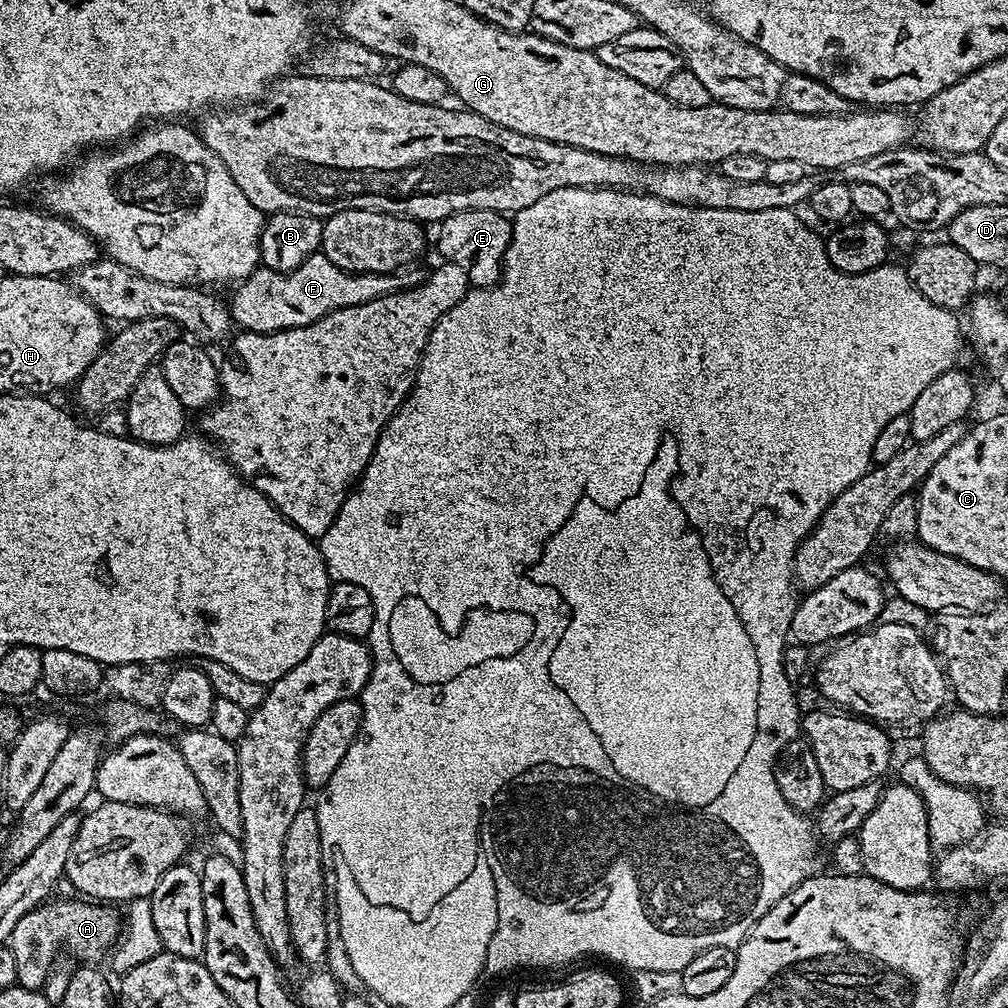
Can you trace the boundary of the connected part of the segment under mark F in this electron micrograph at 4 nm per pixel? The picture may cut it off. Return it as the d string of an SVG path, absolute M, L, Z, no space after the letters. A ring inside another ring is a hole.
M318 251L293 272L275 272L263 266L257 267L247 280L235 285L236 293L230 299L230 311L233 321L241 329L249 332L281 332L287 328L306 326L334 310L365 304L391 292L403 292L405 288L419 284L421 279L422 273L416 266L395 274L348 272L334 266L323 251Z

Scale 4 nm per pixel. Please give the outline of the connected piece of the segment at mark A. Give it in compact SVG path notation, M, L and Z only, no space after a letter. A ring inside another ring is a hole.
M84 898L76 900L56 900L45 902L40 907L30 910L14 926L10 946L14 950L14 959L18 966L17 985L28 988L43 989L47 982L48 974L53 968L54 961L60 955L60 948L65 948L72 956L77 956L80 962L96 962L100 955L107 953L118 940L118 916L116 920L115 907L104 902L89 902Z

